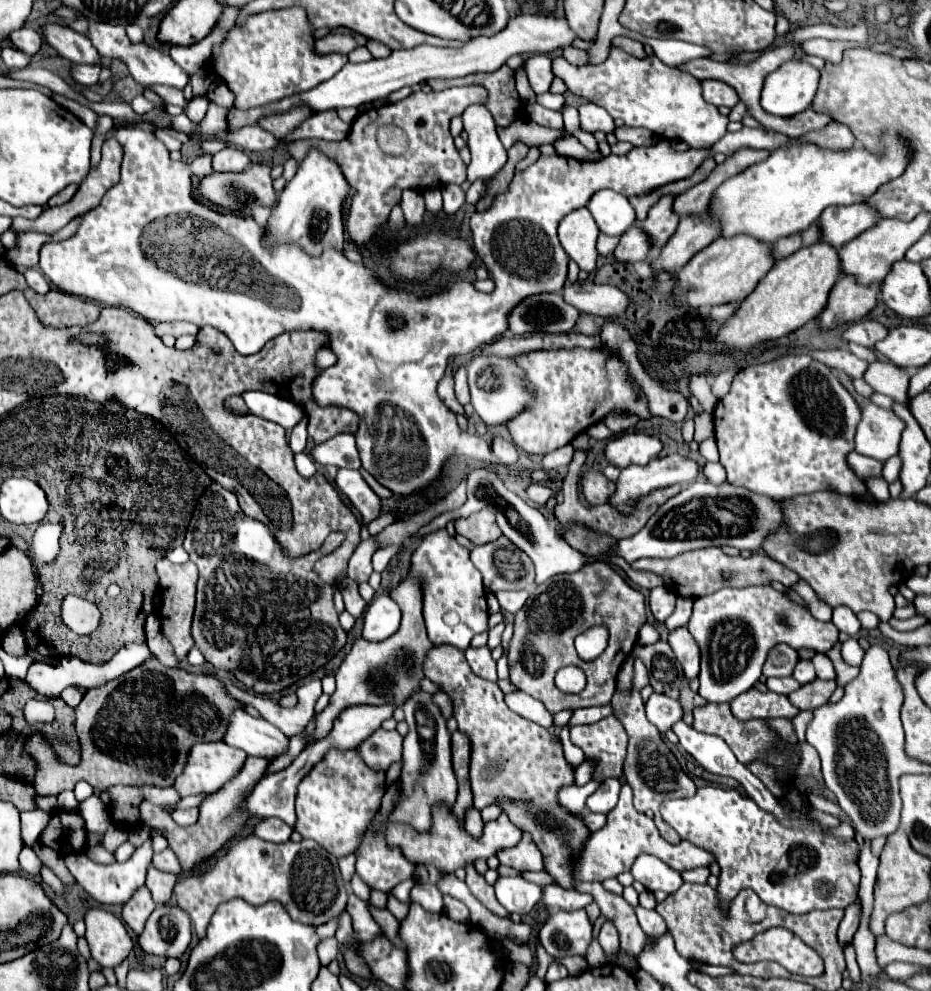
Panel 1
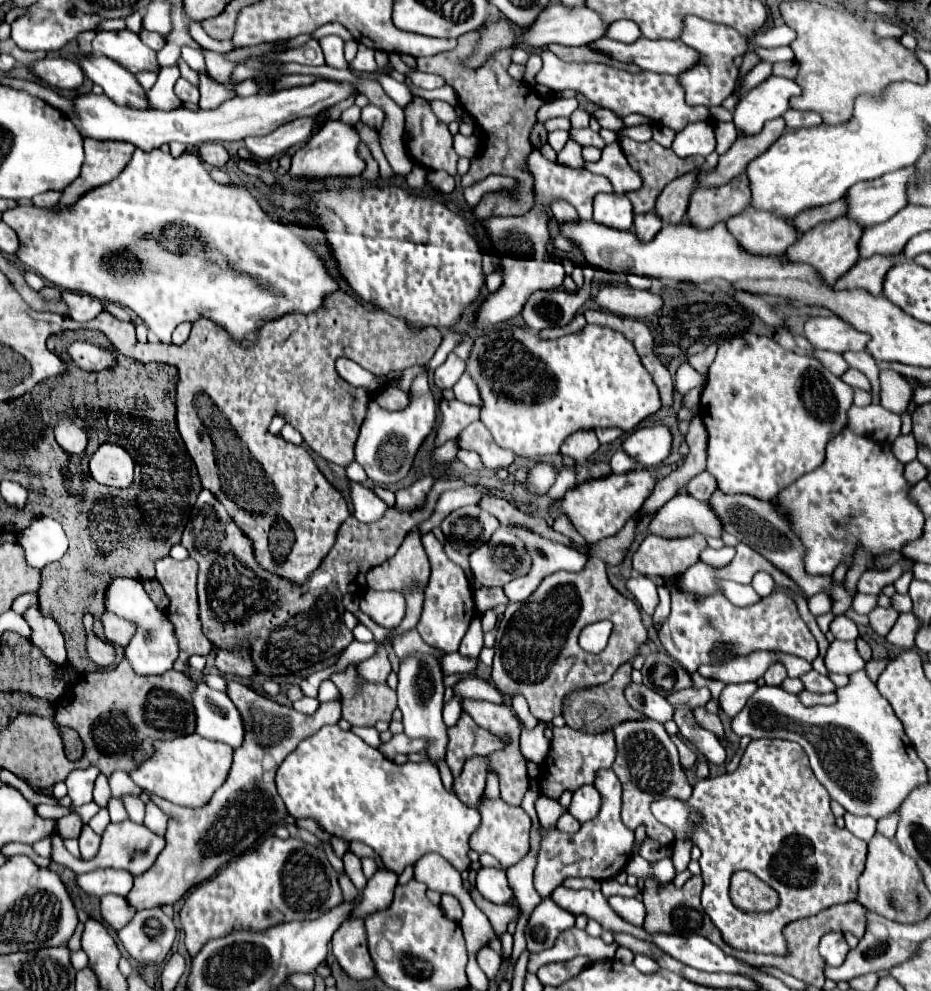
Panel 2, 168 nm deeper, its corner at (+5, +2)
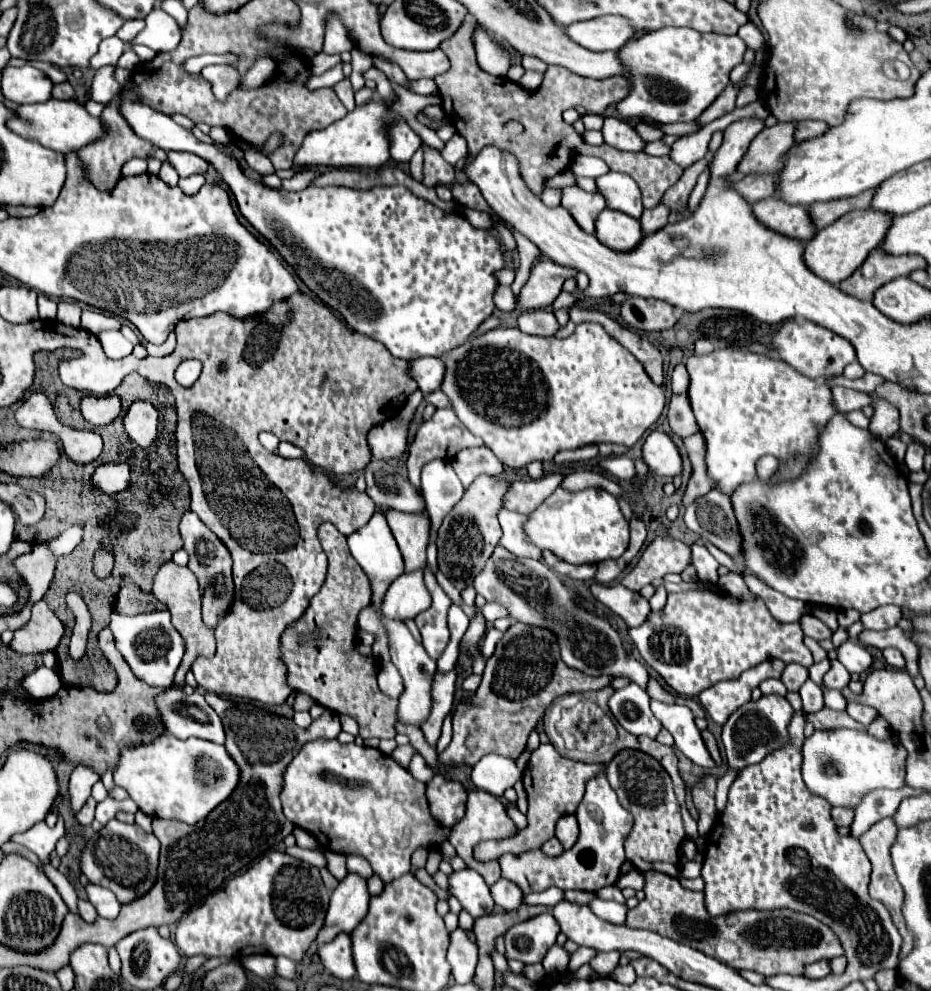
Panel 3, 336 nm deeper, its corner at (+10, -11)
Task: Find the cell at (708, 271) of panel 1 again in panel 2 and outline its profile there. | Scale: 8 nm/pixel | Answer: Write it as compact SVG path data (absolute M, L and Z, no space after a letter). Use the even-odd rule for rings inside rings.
M746 209L740 215L730 217L730 221L726 221L728 231L736 237L738 245L750 253L750 255L760 255L760 257L778 257L782 255L796 239L798 233L794 233L794 229L790 229L790 221L778 221L778 217L770 217L770 213L758 213L756 209Z

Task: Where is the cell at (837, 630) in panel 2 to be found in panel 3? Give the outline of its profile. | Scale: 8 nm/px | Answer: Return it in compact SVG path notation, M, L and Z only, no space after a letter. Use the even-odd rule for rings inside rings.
M847 640L843 646L839 646L837 658L849 672L857 672L857 674L867 672L873 664L873 656L869 654L869 650L863 644L851 642L851 640Z

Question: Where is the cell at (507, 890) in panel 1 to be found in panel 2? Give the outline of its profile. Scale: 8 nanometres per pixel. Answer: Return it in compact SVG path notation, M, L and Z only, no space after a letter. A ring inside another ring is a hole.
M482 867L476 875L476 889L492 903L510 903L514 901L514 891L508 885L508 877L502 869Z

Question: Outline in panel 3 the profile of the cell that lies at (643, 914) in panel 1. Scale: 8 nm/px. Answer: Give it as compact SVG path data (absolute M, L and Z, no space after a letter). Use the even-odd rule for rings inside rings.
M597 894L593 896L593 900L587 904L591 908L591 912L595 916L599 916L601 920L613 922L613 924L623 924L625 922L625 914L627 914L627 906L615 902L615 900L601 900Z

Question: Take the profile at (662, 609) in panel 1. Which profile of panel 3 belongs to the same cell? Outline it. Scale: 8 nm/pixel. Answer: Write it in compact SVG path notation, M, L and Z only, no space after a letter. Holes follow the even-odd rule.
M593 582L591 592L613 614L623 618L627 626L641 626L641 622L645 622L645 618L651 612L649 602L645 598L641 598L637 592L625 590L625 586L621 586L621 584L603 586L603 584Z

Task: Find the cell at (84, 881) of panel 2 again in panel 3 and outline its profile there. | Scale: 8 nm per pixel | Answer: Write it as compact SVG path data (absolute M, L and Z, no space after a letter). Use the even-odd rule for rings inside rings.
M89 884L85 890L89 896L89 902L95 906L101 918L115 918L119 914L121 904L117 902L117 898L113 898L111 890L105 890L103 886L93 886L93 884Z

